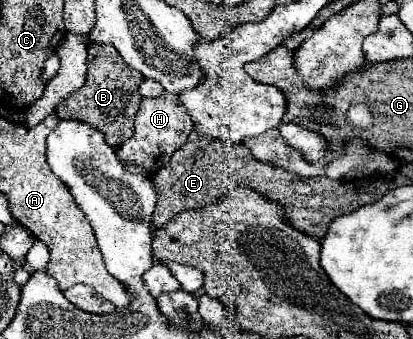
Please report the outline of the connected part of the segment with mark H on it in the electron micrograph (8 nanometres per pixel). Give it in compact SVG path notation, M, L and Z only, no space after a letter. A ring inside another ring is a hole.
M165 92L161 98L143 98L135 116L135 134L119 146L119 160L147 168L149 174L155 174L159 168L169 164L173 152L187 142L191 130L193 122L177 96Z

